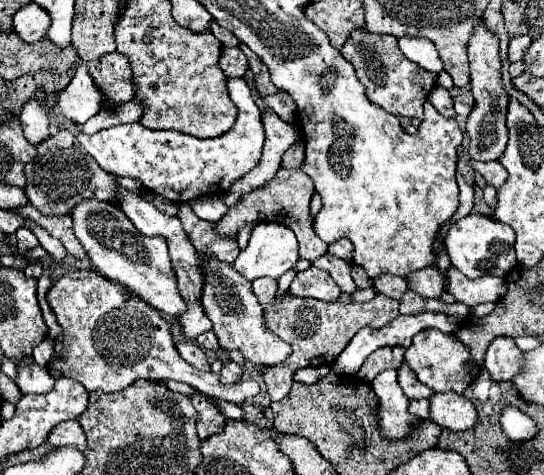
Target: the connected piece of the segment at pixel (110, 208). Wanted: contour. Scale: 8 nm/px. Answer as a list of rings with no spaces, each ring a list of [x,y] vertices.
[[[86,199],[78,203],[70,211],[70,217],[74,221],[74,235],[86,249],[94,271],[132,289],[138,297],[142,297],[142,301],[166,315],[176,317],[186,311],[186,303],[176,289],[176,277],[164,237],[146,237],[138,233],[118,207],[98,199]]]

